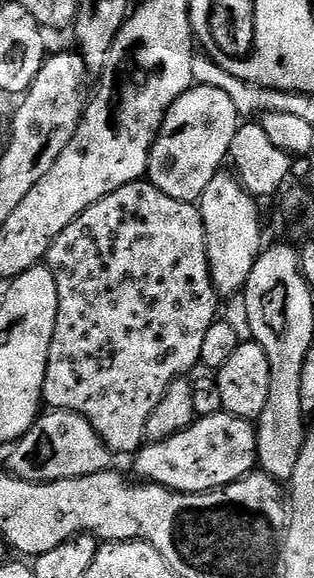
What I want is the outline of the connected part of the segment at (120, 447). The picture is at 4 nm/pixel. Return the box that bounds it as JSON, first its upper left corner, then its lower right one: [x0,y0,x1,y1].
[43,178,221,456]

